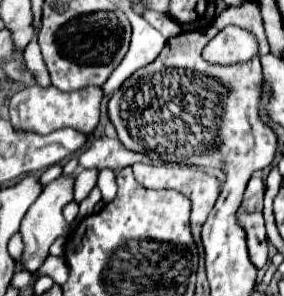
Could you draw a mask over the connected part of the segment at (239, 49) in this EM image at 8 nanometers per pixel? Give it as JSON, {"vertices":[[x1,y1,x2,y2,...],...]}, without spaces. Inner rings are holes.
{"vertices":[[236,25,224,27,216,37,212,37,202,57,210,65,236,65,236,63,248,63,258,55,258,41,248,33,246,29,240,29]]}

